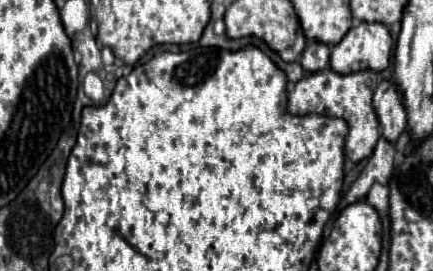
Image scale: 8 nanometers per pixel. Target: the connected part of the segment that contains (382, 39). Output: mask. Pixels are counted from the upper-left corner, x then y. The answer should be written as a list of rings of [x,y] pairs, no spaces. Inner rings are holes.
[[[356,23],[340,43],[332,47],[330,63],[336,73],[354,73],[362,69],[384,71],[390,65],[392,37],[382,23]]]

